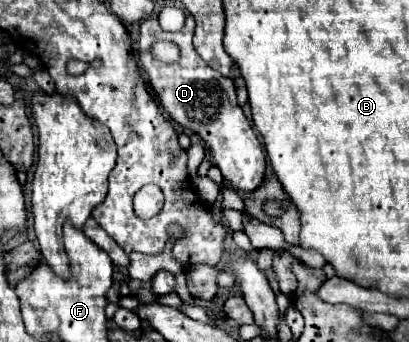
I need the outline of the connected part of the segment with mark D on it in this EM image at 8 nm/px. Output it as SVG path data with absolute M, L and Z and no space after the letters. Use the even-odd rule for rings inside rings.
M157 16L147 18L141 24L141 34L139 34L141 70L147 72L149 82L153 86L155 94L159 96L163 110L177 124L181 124L183 128L189 128L197 136L201 136L205 146L209 146L211 162L221 170L223 178L229 180L239 194L243 194L243 196L251 194L265 178L265 166L267 166L265 152L261 150L261 144L259 144L249 120L245 118L243 110L237 106L235 84L229 78L221 76L217 70L213 70L195 52L193 42L191 42L193 32L195 32L195 20L191 16L187 16L185 26L179 32L161 30ZM157 40L169 40L169 42L177 44L181 58L173 64L165 64L165 62L155 60L151 54L151 46Z

